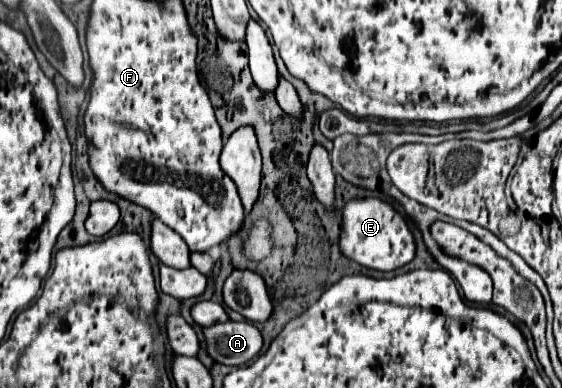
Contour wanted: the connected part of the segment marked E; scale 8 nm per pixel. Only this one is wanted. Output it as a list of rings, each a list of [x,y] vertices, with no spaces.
[[[379,198],[351,200],[343,208],[343,234],[341,234],[341,252],[359,262],[361,266],[373,270],[395,270],[409,264],[415,256],[413,234],[407,228],[405,218],[389,204]]]

